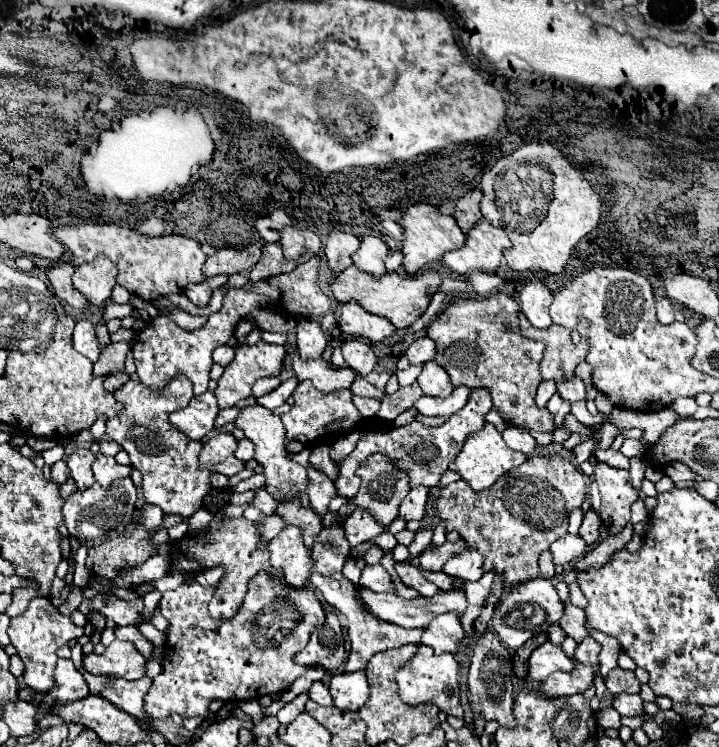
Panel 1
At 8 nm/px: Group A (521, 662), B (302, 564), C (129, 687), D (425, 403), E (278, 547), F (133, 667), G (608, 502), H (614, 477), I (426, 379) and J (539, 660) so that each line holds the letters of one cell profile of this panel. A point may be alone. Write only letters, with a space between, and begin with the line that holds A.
A
B E
C
D
F
G H
I
J

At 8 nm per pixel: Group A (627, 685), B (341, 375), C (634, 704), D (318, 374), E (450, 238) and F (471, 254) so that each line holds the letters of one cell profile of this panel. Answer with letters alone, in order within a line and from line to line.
A
B D
C
E
F

